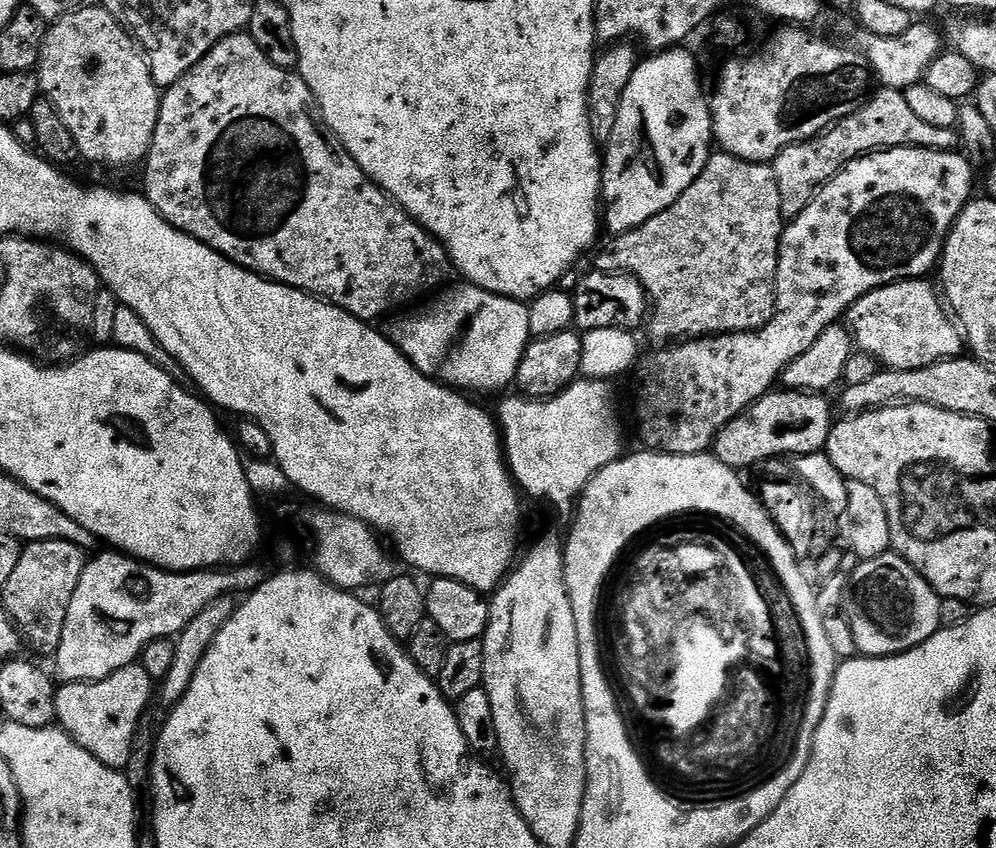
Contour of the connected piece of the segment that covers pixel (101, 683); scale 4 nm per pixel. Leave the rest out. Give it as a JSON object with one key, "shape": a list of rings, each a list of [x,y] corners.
{"shape":[[[135,662],[98,681],[61,683],[56,689],[56,719],[59,727],[76,740],[82,750],[94,754],[98,762],[124,770],[132,760],[132,743],[151,700],[153,703],[153,678],[146,674],[143,664]]]}

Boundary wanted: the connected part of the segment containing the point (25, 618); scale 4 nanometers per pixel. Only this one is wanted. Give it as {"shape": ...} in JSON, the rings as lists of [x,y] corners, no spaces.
{"shape":[[[34,540],[21,547],[18,566],[14,566],[14,574],[10,574],[6,586],[2,589],[2,596],[4,596],[2,607],[8,611],[9,618],[15,624],[17,632],[26,641],[27,647],[29,644],[36,652],[56,653],[62,641],[62,630],[66,623],[70,600],[74,596],[74,590],[78,589],[85,563],[85,549],[65,540]]]}

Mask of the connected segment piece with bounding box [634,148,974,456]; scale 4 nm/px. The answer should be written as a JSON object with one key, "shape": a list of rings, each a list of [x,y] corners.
{"shape":[[[890,148],[883,152],[870,152],[867,156],[860,156],[856,160],[851,160],[846,167],[841,168],[840,172],[834,178],[830,178],[817,192],[816,197],[812,199],[806,206],[806,210],[802,210],[802,214],[798,214],[795,220],[789,220],[783,225],[780,233],[780,257],[778,258],[778,270],[776,271],[776,309],[770,318],[770,322],[766,322],[766,326],[762,326],[757,332],[721,332],[710,336],[701,336],[699,338],[689,338],[683,342],[673,343],[671,346],[660,346],[657,352],[652,352],[649,356],[641,355],[638,363],[634,368],[634,377],[636,376],[636,428],[640,431],[640,440],[645,449],[649,452],[660,452],[663,456],[699,456],[707,453],[713,447],[717,434],[722,430],[722,426],[726,426],[726,422],[733,420],[735,416],[740,416],[745,412],[755,400],[761,400],[767,392],[773,391],[777,387],[778,381],[781,379],[783,370],[790,362],[794,362],[794,358],[800,358],[802,354],[806,354],[806,350],[810,350],[810,346],[814,346],[814,342],[818,342],[818,334],[822,334],[826,329],[834,323],[837,323],[847,313],[854,302],[858,302],[858,298],[862,298],[867,292],[873,292],[876,288],[881,288],[887,284],[895,284],[897,280],[910,280],[913,278],[924,278],[929,274],[928,271],[937,267],[940,254],[944,251],[944,242],[948,238],[948,231],[952,229],[953,224],[956,223],[957,217],[960,216],[960,211],[967,206],[969,200],[973,199],[974,192],[972,192],[972,168],[967,155],[961,154],[959,151],[953,150],[950,152],[939,152],[933,148]]]}

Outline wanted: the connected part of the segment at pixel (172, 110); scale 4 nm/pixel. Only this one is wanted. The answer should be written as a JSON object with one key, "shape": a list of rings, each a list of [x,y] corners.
{"shape":[[[241,30],[241,31],[239,31],[239,32],[236,32],[236,33],[234,33],[234,35],[232,35],[232,36],[227,36],[227,38],[226,38],[226,39],[225,39],[225,40],[220,40],[220,41],[218,41],[218,42],[217,42],[217,43],[216,43],[216,45],[214,45],[214,46],[213,46],[213,48],[211,48],[211,50],[209,50],[209,52],[207,52],[207,53],[206,53],[206,55],[204,55],[204,56],[203,56],[203,58],[202,58],[202,59],[201,59],[201,60],[199,60],[199,61],[198,61],[198,63],[197,63],[197,64],[195,64],[195,65],[194,65],[194,66],[193,66],[193,68],[192,68],[192,69],[190,69],[190,70],[189,70],[189,71],[188,71],[188,72],[187,72],[187,73],[186,73],[186,74],[182,74],[182,78],[178,78],[178,82],[174,82],[174,83],[173,83],[173,84],[172,84],[172,85],[170,85],[170,86],[169,86],[169,87],[168,87],[168,88],[166,88],[166,89],[163,89],[163,92],[162,92],[162,95],[161,95],[161,97],[160,97],[160,113],[159,113],[159,114],[158,114],[158,126],[157,126],[157,127],[156,127],[156,129],[155,129],[155,130],[154,130],[154,138],[153,138],[153,139],[152,139],[152,145],[151,145],[151,146],[150,146],[150,150],[149,150],[149,151],[148,151],[148,155],[147,155],[147,157],[146,157],[146,159],[145,159],[145,160],[144,160],[144,161],[143,161],[143,164],[142,164],[142,169],[143,169],[143,168],[144,168],[144,188],[142,188],[142,195],[143,195],[143,196],[144,196],[144,197],[146,197],[146,198],[147,198],[147,199],[148,199],[148,200],[149,200],[149,201],[150,201],[150,202],[151,202],[151,204],[152,204],[152,205],[153,205],[153,206],[154,206],[154,210],[158,210],[158,214],[162,214],[162,218],[163,218],[163,219],[164,219],[164,221],[166,221],[166,222],[167,222],[167,224],[169,224],[169,225],[170,225],[170,226],[174,226],[174,227],[175,227],[175,228],[177,228],[177,229],[178,229],[178,230],[182,230],[182,231],[183,231],[183,232],[184,232],[184,233],[185,233],[185,234],[186,234],[186,235],[187,235],[187,236],[193,236],[193,238],[195,238],[195,240],[197,240],[197,241],[198,241],[198,242],[202,242],[202,243],[203,243],[203,244],[205,244],[205,245],[206,245],[206,246],[210,246],[210,247],[211,247],[211,248],[213,248],[213,249],[214,249],[214,251],[215,251],[215,252],[217,252],[217,253],[218,253],[218,254],[222,254],[222,255],[223,255],[223,256],[225,256],[225,258],[226,258],[226,259],[227,259],[227,260],[232,260],[232,261],[233,261],[233,262],[234,262],[234,263],[235,263],[235,264],[237,264],[237,265],[238,265],[238,266],[242,266],[242,267],[243,267],[243,268],[248,268],[248,269],[249,269],[249,270],[250,270],[250,271],[251,271],[251,272],[256,272],[256,273],[258,273],[258,274],[259,274],[259,276],[263,276],[263,277],[264,277],[264,279],[265,279],[265,280],[274,280],[274,281],[276,281],[276,283],[278,283],[278,284],[285,284],[285,285],[286,285],[286,286],[290,286],[290,287],[291,287],[291,288],[297,288],[297,289],[298,289],[298,290],[302,290],[302,291],[303,291],[303,292],[308,292],[308,293],[309,293],[309,294],[310,294],[310,295],[311,295],[311,296],[318,296],[318,297],[320,297],[320,299],[321,299],[321,300],[326,300],[326,301],[328,301],[328,303],[330,303],[330,304],[336,304],[336,305],[338,305],[338,306],[339,306],[339,308],[341,308],[341,309],[342,309],[342,310],[346,310],[346,311],[347,311],[347,312],[349,312],[349,313],[350,313],[350,314],[351,314],[351,316],[357,316],[357,318],[358,318],[358,319],[359,319],[359,320],[363,320],[363,321],[365,321],[365,322],[376,322],[376,319],[378,319],[378,318],[379,318],[379,316],[384,316],[384,315],[385,315],[385,316],[384,316],[384,317],[387,317],[387,316],[388,316],[388,315],[389,315],[389,313],[388,313],[388,314],[387,314],[387,312],[388,312],[388,311],[390,311],[390,310],[391,310],[391,308],[400,308],[400,307],[401,307],[401,308],[400,308],[400,309],[403,309],[403,308],[404,308],[404,307],[405,307],[405,306],[408,306],[408,305],[404,305],[404,306],[403,306],[403,304],[408,304],[408,303],[410,303],[410,302],[411,302],[411,300],[416,300],[416,299],[417,299],[417,300],[416,300],[416,301],[419,301],[419,300],[420,300],[420,299],[421,299],[421,297],[420,297],[420,298],[419,298],[419,296],[420,296],[420,295],[422,295],[422,294],[423,294],[423,292],[428,292],[428,291],[429,291],[429,292],[428,292],[428,293],[431,293],[431,292],[432,292],[432,291],[433,291],[433,290],[436,290],[436,289],[439,289],[439,288],[440,288],[440,287],[441,287],[441,285],[443,285],[443,284],[444,284],[444,283],[445,283],[445,281],[444,281],[444,282],[443,282],[443,280],[444,280],[444,275],[446,275],[446,274],[447,274],[447,272],[450,272],[450,261],[449,261],[449,259],[448,259],[448,251],[447,251],[447,250],[445,250],[445,248],[443,248],[443,247],[442,247],[442,246],[441,246],[441,245],[440,245],[440,243],[438,243],[438,242],[437,242],[437,241],[436,241],[436,240],[435,240],[435,238],[434,238],[434,237],[433,237],[433,236],[430,236],[430,235],[428,235],[428,232],[427,232],[427,230],[425,230],[425,229],[424,229],[424,228],[423,228],[423,226],[421,226],[421,224],[418,224],[418,223],[416,223],[416,221],[415,221],[415,220],[413,220],[413,219],[412,219],[412,217],[411,217],[411,216],[409,216],[409,215],[408,215],[408,213],[407,213],[407,212],[405,212],[405,211],[404,211],[404,209],[403,209],[403,208],[401,208],[401,207],[400,207],[400,205],[399,205],[399,204],[397,204],[397,203],[396,203],[396,201],[395,201],[395,200],[393,200],[393,199],[392,199],[392,197],[391,197],[391,196],[389,196],[389,195],[388,195],[388,193],[386,193],[386,192],[383,192],[383,191],[382,191],[382,190],[381,190],[381,189],[380,189],[380,188],[379,188],[379,186],[377,186],[377,184],[376,184],[376,183],[375,183],[375,182],[374,182],[374,181],[373,181],[373,180],[372,180],[372,179],[371,179],[371,178],[369,178],[369,177],[368,177],[368,175],[367,175],[367,174],[366,174],[366,173],[364,173],[364,172],[363,172],[363,170],[362,170],[362,169],[360,169],[360,167],[359,167],[359,166],[358,166],[358,162],[354,162],[354,158],[353,158],[353,157],[352,157],[352,155],[351,155],[351,154],[350,154],[350,153],[349,153],[349,152],[347,152],[347,150],[346,150],[346,149],[344,149],[344,146],[343,146],[343,144],[341,144],[341,143],[340,143],[340,141],[339,141],[339,140],[337,140],[337,139],[336,139],[336,137],[335,137],[335,136],[333,136],[333,135],[331,135],[331,134],[329,134],[329,133],[328,133],[328,132],[327,132],[327,131],[325,131],[325,129],[324,129],[324,128],[323,128],[323,127],[322,127],[322,124],[321,124],[321,121],[320,121],[320,120],[319,120],[319,119],[317,119],[317,117],[316,117],[316,116],[315,116],[315,115],[314,115],[314,101],[313,101],[313,99],[312,99],[312,91],[311,91],[311,90],[310,90],[310,86],[306,86],[306,82],[305,82],[305,81],[304,81],[304,79],[302,79],[302,78],[301,78],[301,76],[300,76],[300,74],[299,74],[299,71],[296,71],[296,70],[293,70],[293,69],[291,69],[291,68],[283,68],[283,67],[282,67],[282,66],[274,66],[274,62],[270,62],[270,58],[266,58],[266,54],[262,54],[262,50],[261,50],[261,49],[260,49],[260,47],[259,47],[259,46],[258,46],[258,42],[254,42],[254,38],[253,38],[253,37],[252,37],[252,36],[250,36],[250,35],[248,35],[248,33],[247,33],[247,31],[244,31],[244,30]]]}

